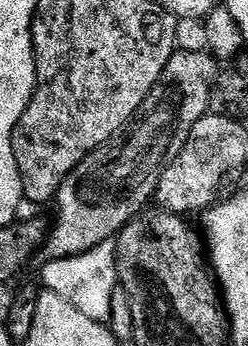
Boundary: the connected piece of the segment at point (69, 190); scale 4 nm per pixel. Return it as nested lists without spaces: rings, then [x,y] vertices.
[[[178,50],[172,55],[170,62],[166,62],[166,70],[162,70],[162,78],[158,78],[154,90],[150,90],[146,102],[142,102],[142,106],[136,112],[136,117],[126,125],[120,135],[90,153],[68,175],[66,182],[62,182],[54,201],[56,221],[51,221],[48,239],[44,241],[44,246],[38,253],[41,265],[49,264],[52,260],[74,258],[78,254],[86,254],[86,250],[94,250],[94,246],[119,236],[121,230],[135,216],[139,216],[149,207],[166,166],[170,166],[174,158],[182,154],[182,146],[186,146],[190,130],[194,130],[194,126],[203,116],[209,115],[208,103],[217,75],[218,61],[208,50]]]

